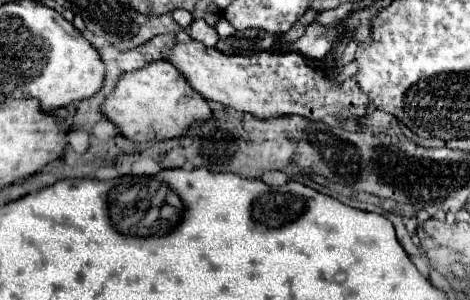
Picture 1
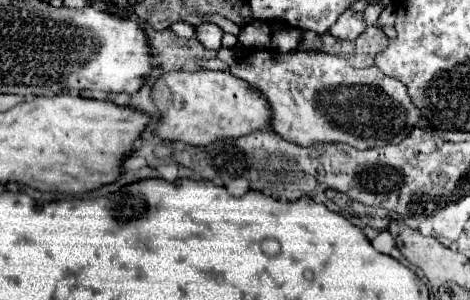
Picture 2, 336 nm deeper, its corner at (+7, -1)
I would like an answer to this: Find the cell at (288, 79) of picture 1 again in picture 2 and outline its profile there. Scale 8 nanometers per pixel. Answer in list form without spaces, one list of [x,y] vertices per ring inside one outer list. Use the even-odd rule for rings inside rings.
[[[255,50],[229,66],[229,72],[259,90],[271,108],[271,130],[287,142],[309,146],[313,142],[343,142],[357,150],[399,144],[413,126],[419,124],[419,110],[411,104],[405,84],[385,76],[377,66],[351,68],[345,58],[325,52],[277,52]]]

